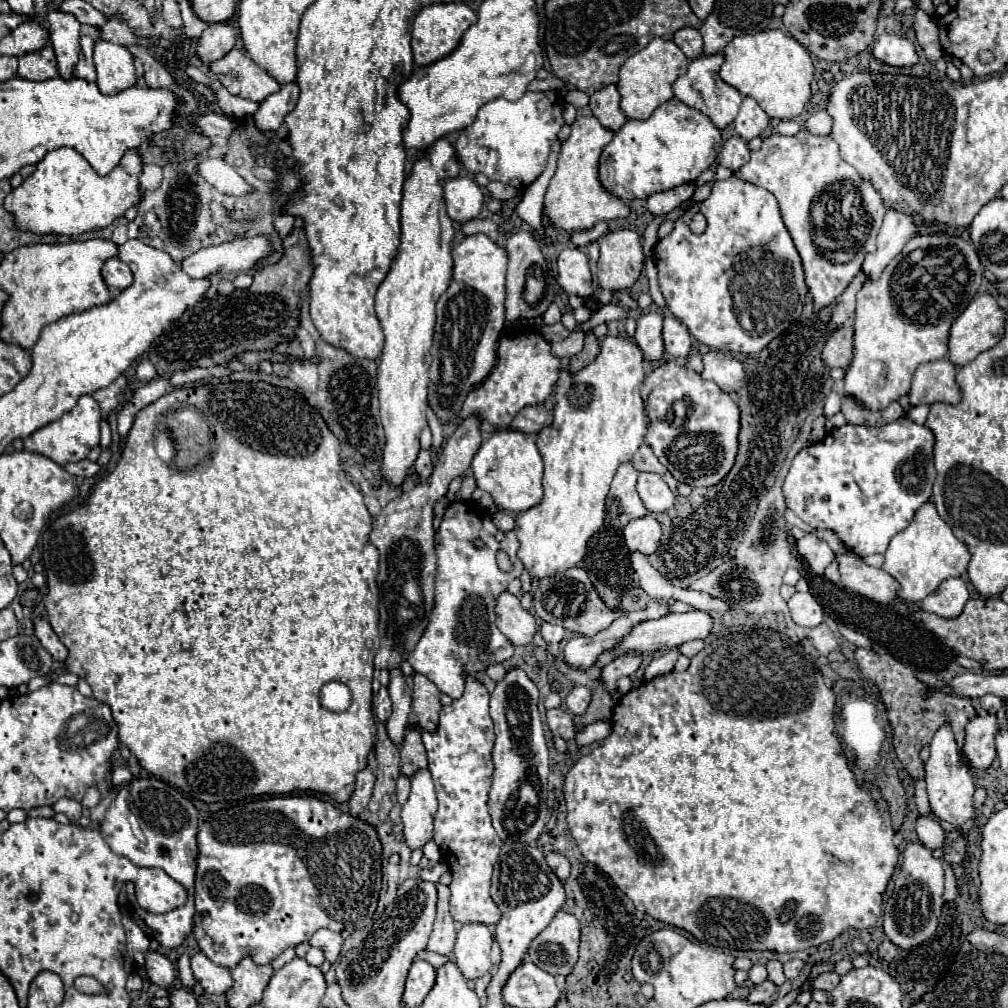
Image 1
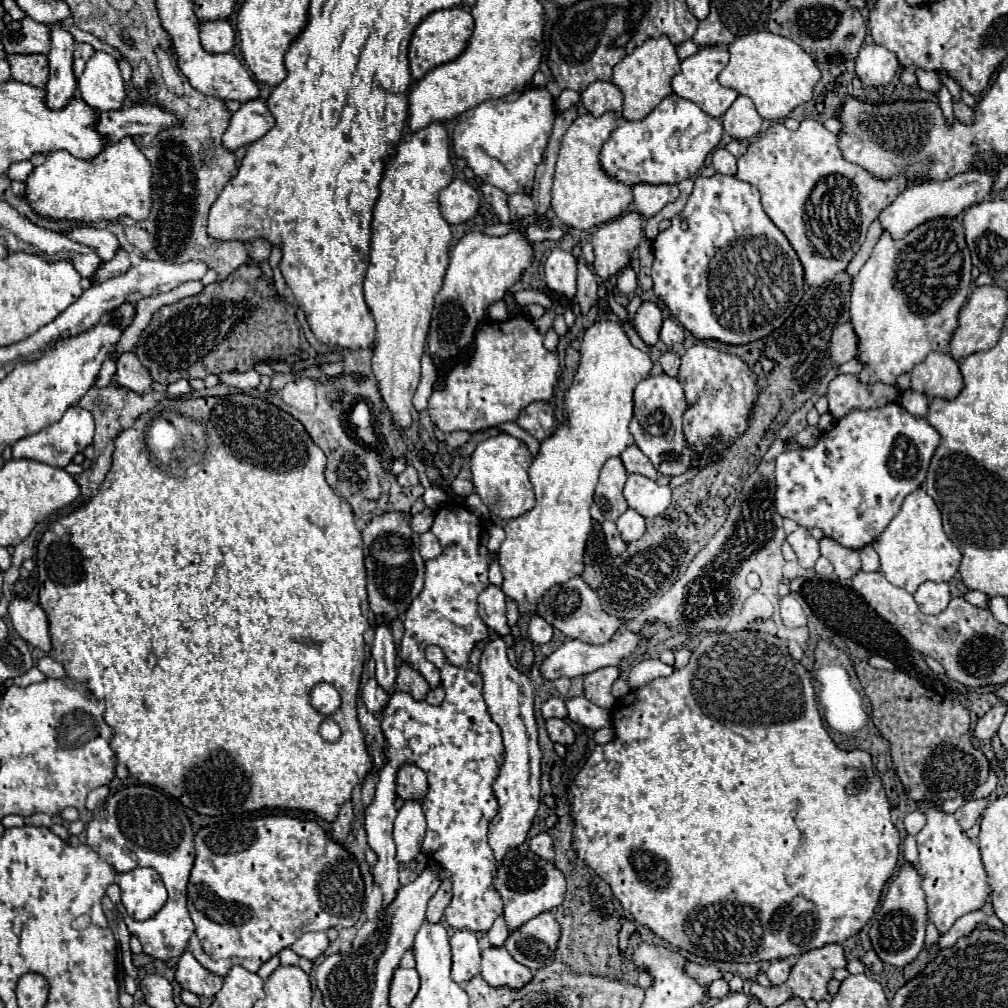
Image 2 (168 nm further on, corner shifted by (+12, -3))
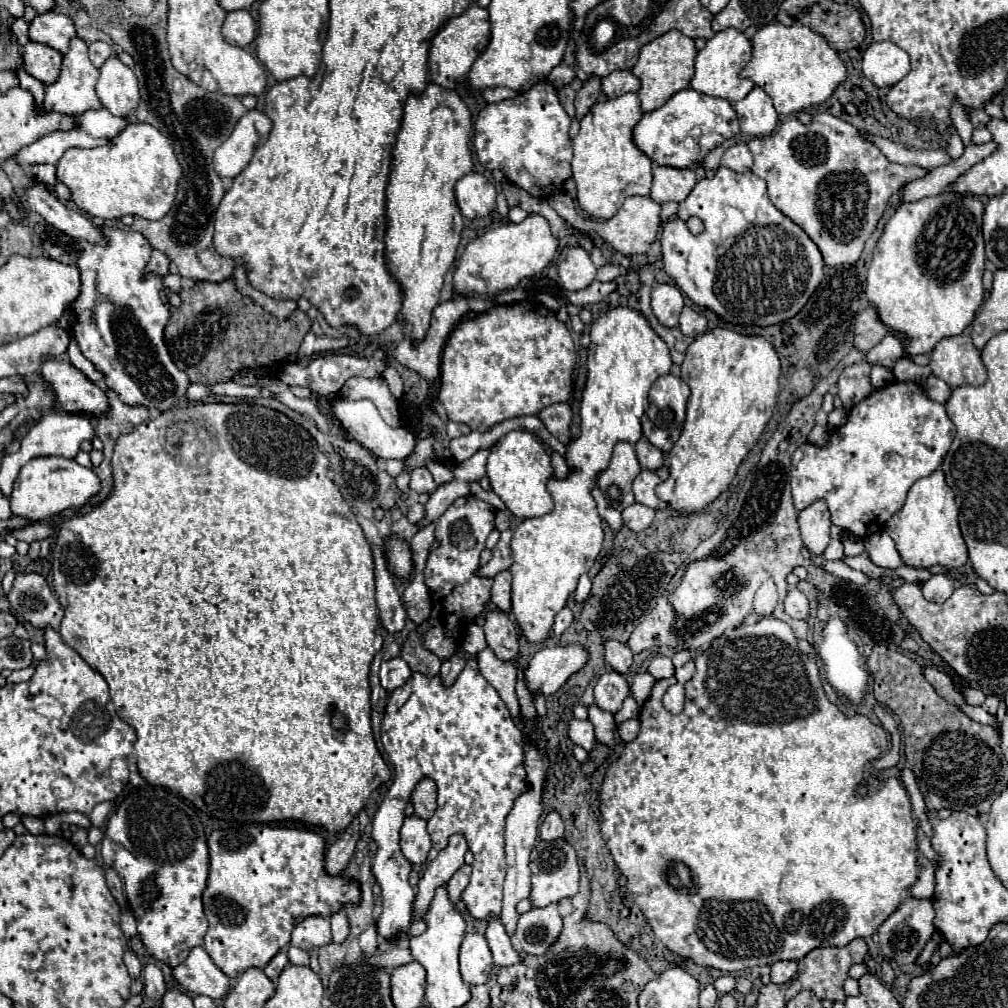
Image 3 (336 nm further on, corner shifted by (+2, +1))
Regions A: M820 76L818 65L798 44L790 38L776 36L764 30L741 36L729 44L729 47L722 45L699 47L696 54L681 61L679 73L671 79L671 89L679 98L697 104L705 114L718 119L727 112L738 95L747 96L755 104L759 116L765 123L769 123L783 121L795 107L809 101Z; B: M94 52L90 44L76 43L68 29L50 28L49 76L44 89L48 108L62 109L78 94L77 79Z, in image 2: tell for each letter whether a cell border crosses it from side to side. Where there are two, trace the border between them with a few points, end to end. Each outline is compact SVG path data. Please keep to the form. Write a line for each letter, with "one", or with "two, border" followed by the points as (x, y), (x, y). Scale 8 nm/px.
A: two, border (728, 47), (727, 54), (729, 58), (716, 79), (725, 87), (730, 87), (737, 95)
B: two, border (76, 43), (72, 54), (72, 74), (76, 79)

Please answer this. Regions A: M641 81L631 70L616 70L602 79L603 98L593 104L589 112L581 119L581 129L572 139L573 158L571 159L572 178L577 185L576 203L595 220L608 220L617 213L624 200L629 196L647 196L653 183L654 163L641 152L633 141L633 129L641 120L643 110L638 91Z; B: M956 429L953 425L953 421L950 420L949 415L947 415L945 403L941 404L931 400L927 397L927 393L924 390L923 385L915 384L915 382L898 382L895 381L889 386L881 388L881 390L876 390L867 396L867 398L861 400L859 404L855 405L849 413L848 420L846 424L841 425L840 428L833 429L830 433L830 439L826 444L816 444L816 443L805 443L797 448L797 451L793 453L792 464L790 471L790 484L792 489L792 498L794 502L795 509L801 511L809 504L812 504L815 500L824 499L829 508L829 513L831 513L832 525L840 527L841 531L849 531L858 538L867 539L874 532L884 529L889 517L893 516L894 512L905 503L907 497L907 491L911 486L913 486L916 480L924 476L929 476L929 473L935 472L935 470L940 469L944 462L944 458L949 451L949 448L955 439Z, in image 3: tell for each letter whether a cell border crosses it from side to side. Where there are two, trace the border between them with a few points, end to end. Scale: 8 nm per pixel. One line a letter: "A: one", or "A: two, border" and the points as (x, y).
A: two, border (637, 93), (628, 91), (617, 97), (603, 97)
B: one

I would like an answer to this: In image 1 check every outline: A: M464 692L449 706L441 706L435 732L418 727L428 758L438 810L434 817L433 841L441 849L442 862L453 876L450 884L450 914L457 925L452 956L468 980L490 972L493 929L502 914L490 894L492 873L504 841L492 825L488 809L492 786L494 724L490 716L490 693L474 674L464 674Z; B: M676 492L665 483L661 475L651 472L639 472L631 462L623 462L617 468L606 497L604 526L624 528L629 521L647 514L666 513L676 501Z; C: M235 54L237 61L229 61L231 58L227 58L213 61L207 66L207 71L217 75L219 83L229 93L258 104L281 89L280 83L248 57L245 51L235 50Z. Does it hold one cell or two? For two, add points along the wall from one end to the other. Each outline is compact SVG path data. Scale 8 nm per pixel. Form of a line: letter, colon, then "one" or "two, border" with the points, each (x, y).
A: two, border (459, 925), (466, 922), (480, 922), (491, 927)
B: two, border (639, 472), (635, 488), (642, 504), (649, 512)
C: one

